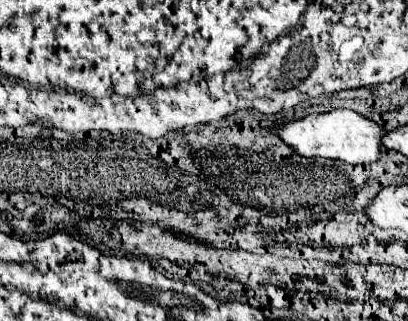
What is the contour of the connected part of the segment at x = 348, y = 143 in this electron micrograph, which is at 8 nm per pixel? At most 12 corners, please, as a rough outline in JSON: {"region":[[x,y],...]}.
{"region":[[353,110],[309,114],[277,134],[303,156],[371,164],[383,128]]}

